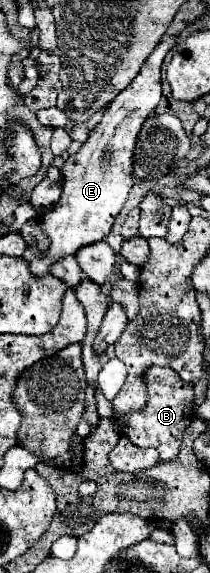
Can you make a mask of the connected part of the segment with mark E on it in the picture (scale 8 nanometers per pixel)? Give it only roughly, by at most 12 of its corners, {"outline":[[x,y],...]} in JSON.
{"outline":[[170,37],[60,167],[62,197],[38,217],[50,265],[104,241],[134,185],[134,145],[162,97]]}

